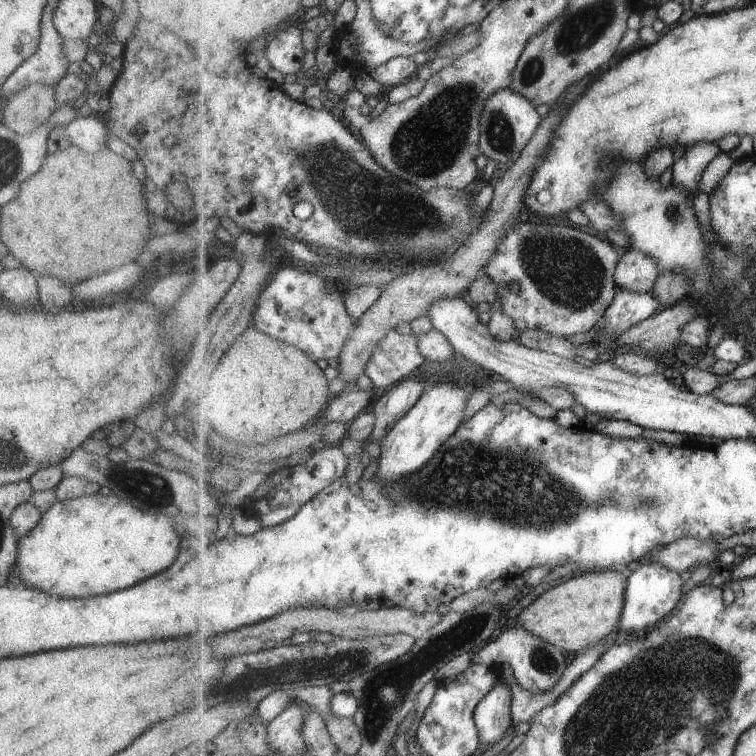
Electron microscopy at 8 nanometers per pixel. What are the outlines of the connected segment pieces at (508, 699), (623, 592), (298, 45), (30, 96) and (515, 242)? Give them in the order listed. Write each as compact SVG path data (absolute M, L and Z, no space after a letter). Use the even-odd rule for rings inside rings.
M502 684L494 689L477 708L477 725L481 728L481 742L496 746L504 736L512 732L513 719L512 689Z
M614 569L592 570L587 573L575 574L575 577L569 581L552 587L540 595L520 614L517 625L566 652L581 654L594 645L607 641L620 633L621 616L625 612L628 587L629 577L624 572L614 571Z
M298 26L285 27L269 44L266 57L284 75L296 74L305 68L308 51L304 46L304 30Z
M32 83L7 100L4 121L19 135L27 135L49 120L58 108L55 87Z
M520 221L511 229L484 273L496 281L503 311L517 322L520 332L540 329L565 337L588 332L601 323L617 295L617 268L622 257L610 242L584 230L562 224L559 226ZM516 283L519 284L517 291L512 288L512 284Z

